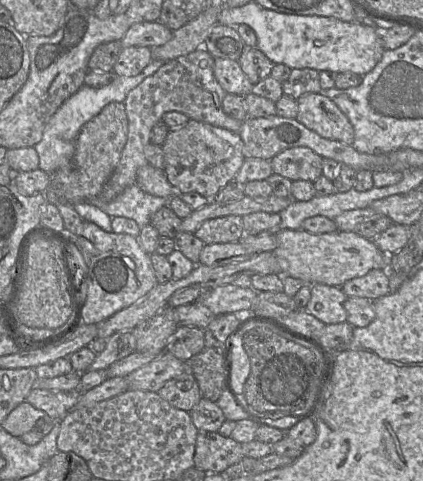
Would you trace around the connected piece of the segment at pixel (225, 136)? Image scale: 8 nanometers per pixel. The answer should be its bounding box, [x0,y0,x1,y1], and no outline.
[162,119,245,200]

